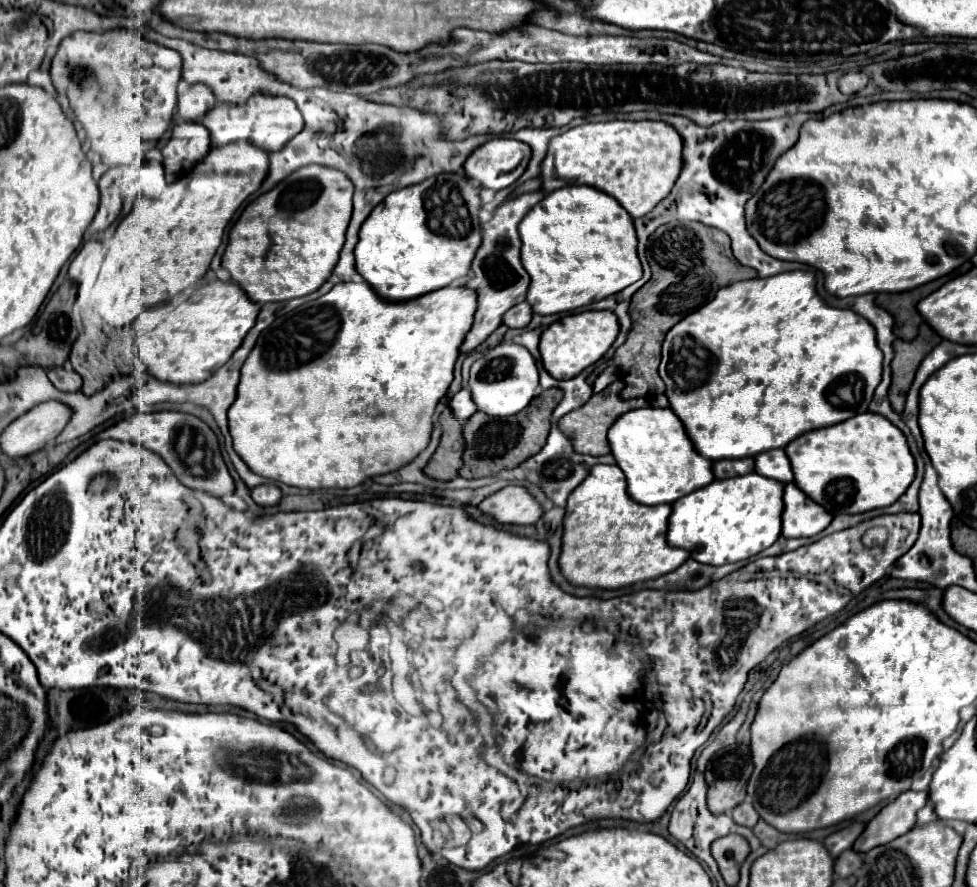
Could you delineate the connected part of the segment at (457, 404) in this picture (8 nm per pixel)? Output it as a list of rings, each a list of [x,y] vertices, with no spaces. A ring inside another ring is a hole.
[[[462,388],[458,394],[454,394],[452,400],[450,400],[450,408],[452,408],[454,418],[460,424],[464,424],[476,412],[476,406],[474,406],[474,402],[470,398],[470,390],[468,388]]]

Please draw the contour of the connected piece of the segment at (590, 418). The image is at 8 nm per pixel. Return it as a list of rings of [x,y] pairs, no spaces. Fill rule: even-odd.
[[[620,380],[612,382],[606,390],[602,390],[600,394],[594,394],[584,406],[568,412],[560,422],[558,422],[558,428],[570,438],[574,450],[578,454],[590,454],[590,456],[604,456],[608,454],[610,450],[606,450],[606,432],[608,428],[618,420],[618,416],[622,416],[624,412],[628,410],[634,410],[634,408],[644,408],[648,406],[648,402],[644,398],[632,398],[632,400],[622,400],[620,398],[620,390],[624,388],[624,384]]]

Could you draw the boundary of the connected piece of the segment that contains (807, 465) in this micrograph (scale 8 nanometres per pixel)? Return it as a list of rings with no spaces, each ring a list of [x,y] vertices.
[[[858,414],[848,422],[812,430],[786,448],[794,484],[832,516],[862,514],[894,504],[914,480],[914,458],[906,436],[880,414]]]

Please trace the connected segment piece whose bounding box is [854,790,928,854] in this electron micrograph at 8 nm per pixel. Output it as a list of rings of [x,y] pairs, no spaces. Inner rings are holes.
[[[908,790],[900,794],[892,804],[884,806],[864,828],[860,838],[854,842],[854,850],[860,854],[870,852],[876,846],[888,844],[900,834],[906,834],[916,826],[916,812],[926,806],[928,794]]]

